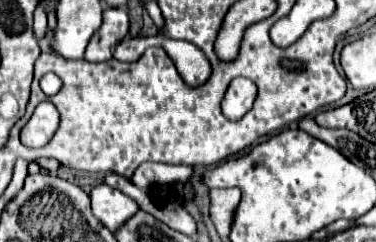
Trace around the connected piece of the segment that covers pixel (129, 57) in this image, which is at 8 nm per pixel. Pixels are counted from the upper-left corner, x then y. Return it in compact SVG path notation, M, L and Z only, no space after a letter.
M123 38L115 52L113 52L113 58L117 58L119 62L135 62L143 56L143 52L151 46L151 38Z

